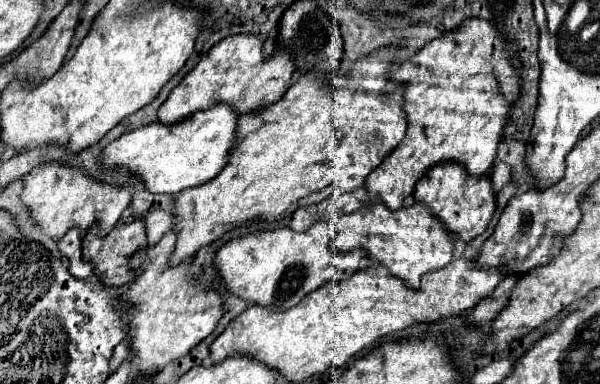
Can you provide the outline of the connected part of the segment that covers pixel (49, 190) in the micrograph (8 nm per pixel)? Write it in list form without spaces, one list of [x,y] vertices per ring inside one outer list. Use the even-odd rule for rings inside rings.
[[[45,163],[35,167],[31,173],[23,177],[23,193],[21,203],[31,213],[33,225],[41,229],[51,239],[61,239],[71,227],[79,227],[87,231],[93,223],[99,225],[99,235],[107,235],[111,227],[115,227],[121,213],[129,207],[133,187],[113,187],[107,183],[99,183],[79,173],[75,167]]]

